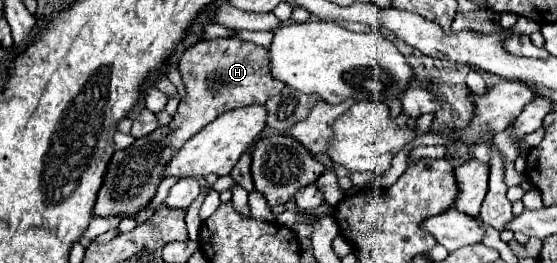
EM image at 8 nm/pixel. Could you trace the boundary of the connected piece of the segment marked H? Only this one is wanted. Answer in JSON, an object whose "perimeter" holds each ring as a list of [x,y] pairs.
{"perimeter":[[[238,38],[202,40],[182,54],[178,68],[186,86],[186,96],[172,116],[172,122],[156,128],[148,136],[136,138],[128,148],[112,154],[96,198],[94,216],[136,218],[156,196],[156,190],[164,180],[168,160],[176,156],[176,150],[180,150],[184,142],[198,134],[206,124],[214,122],[220,114],[252,104],[264,104],[284,88],[284,84],[270,74],[266,48]]]}

